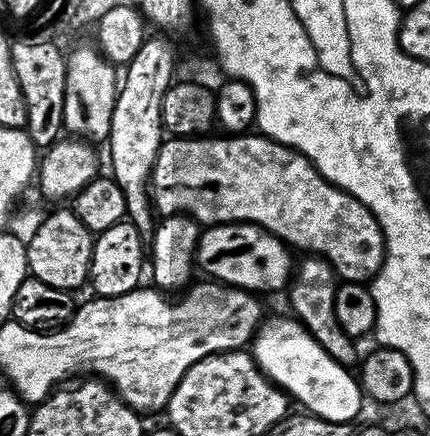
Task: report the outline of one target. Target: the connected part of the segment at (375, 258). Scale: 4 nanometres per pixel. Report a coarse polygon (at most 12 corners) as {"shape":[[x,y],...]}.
{"shape":[[263,134],[168,138],[161,217],[259,218],[356,282],[384,236],[303,151]]}

